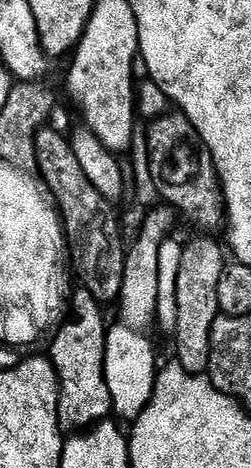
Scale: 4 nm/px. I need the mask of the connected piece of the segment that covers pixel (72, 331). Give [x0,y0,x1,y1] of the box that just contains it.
[51,303,113,429]

